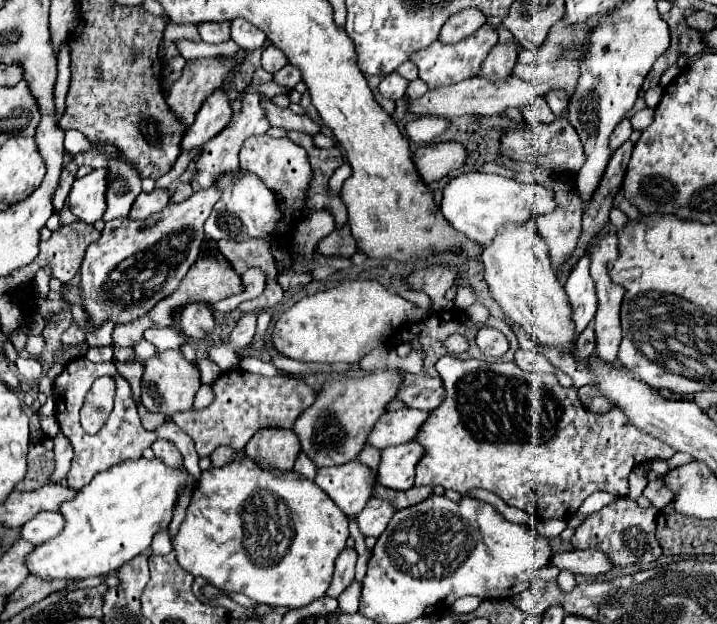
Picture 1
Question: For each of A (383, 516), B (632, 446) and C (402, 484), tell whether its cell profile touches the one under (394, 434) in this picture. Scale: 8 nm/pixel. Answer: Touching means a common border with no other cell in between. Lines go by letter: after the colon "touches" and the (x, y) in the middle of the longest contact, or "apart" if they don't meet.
A: apart
B: touches (422, 425)
C: touches (398, 444)

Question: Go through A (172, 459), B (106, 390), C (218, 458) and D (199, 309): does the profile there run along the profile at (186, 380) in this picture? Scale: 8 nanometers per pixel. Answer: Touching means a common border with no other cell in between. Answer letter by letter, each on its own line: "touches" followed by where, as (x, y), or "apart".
A: apart
B: apart
C: apart
D: apart

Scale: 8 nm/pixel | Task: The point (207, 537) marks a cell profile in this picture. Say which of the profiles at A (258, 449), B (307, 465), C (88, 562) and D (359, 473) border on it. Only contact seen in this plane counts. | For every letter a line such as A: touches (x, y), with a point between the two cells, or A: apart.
A: touches (264, 466)
B: touches (302, 475)
C: touches (195, 488)
D: touches (330, 498)

